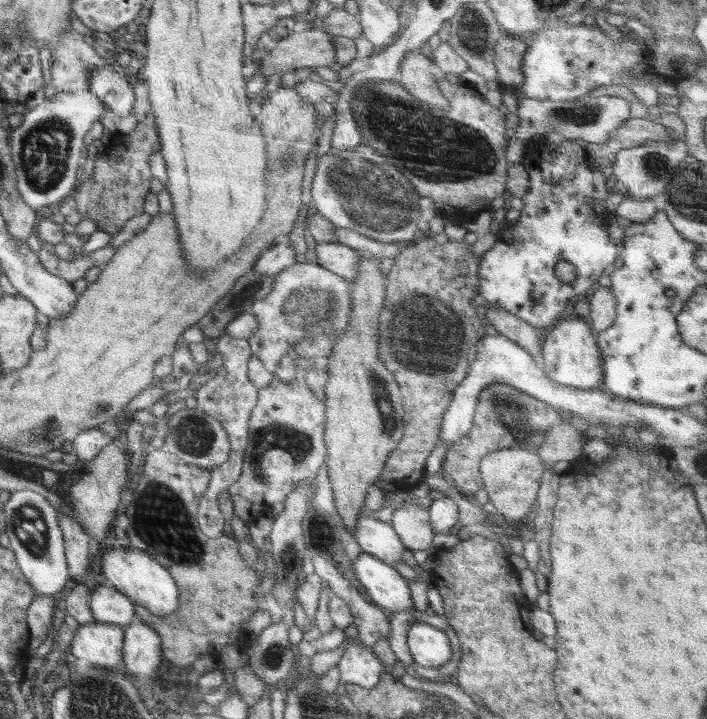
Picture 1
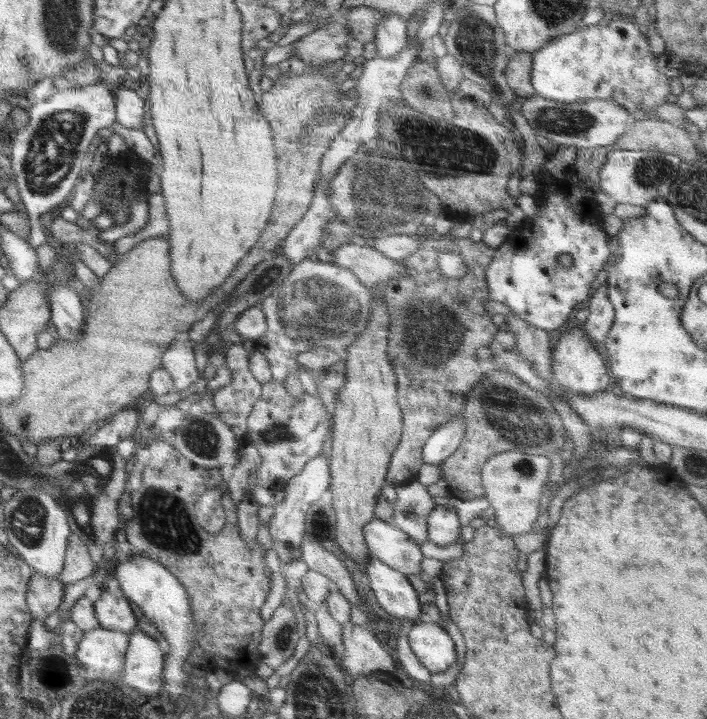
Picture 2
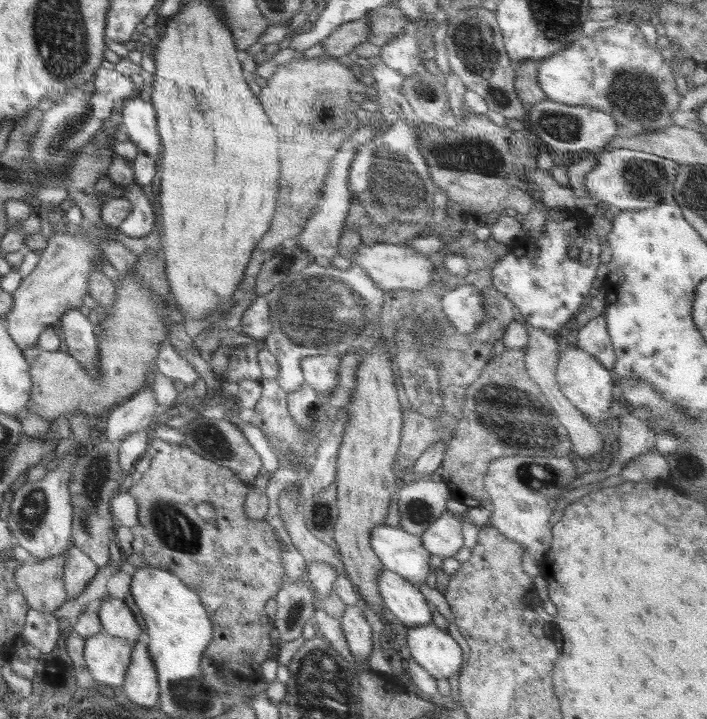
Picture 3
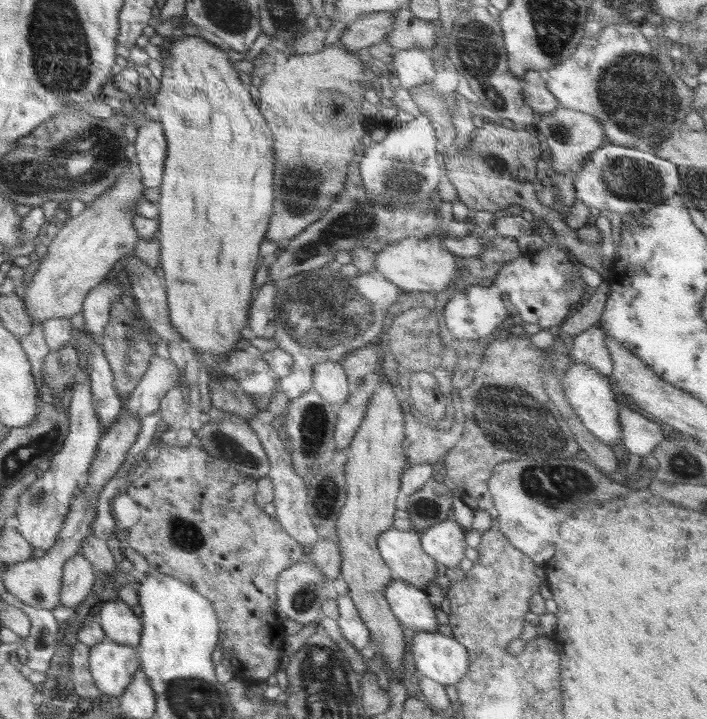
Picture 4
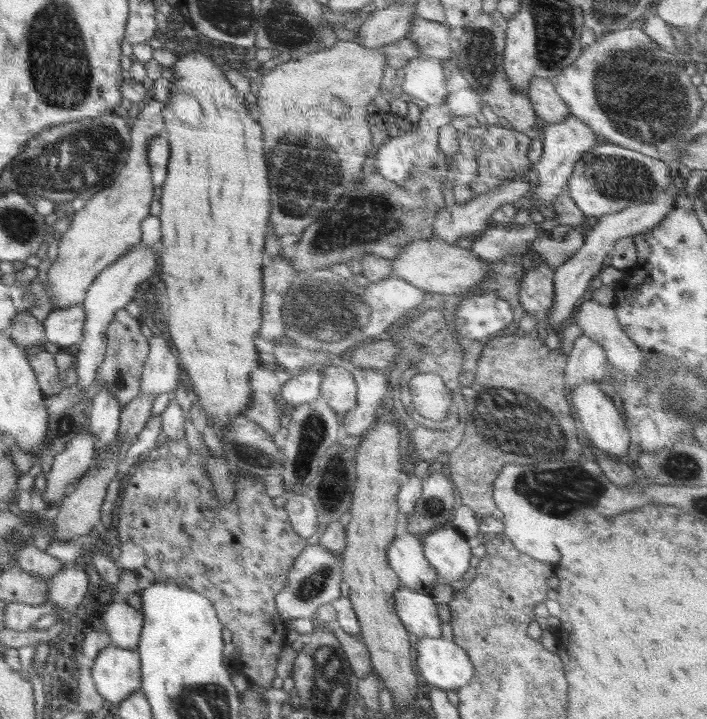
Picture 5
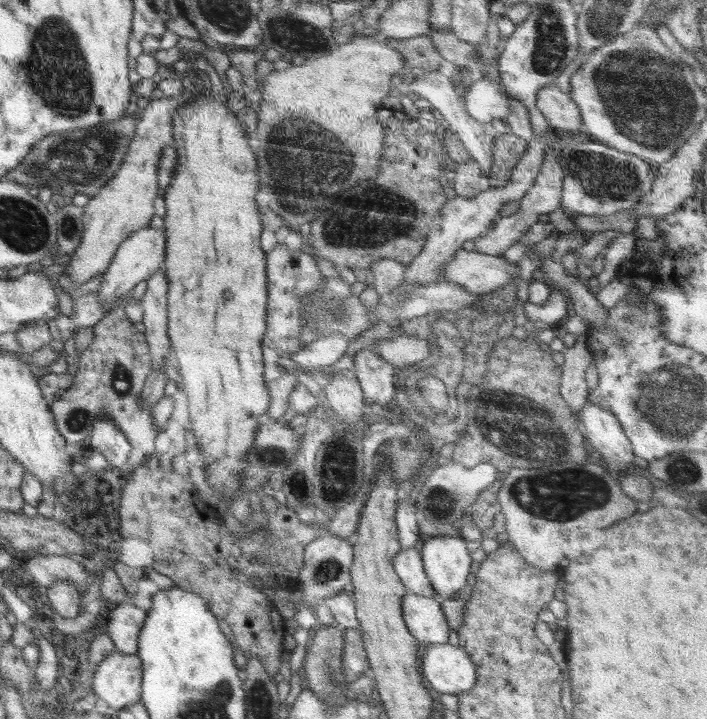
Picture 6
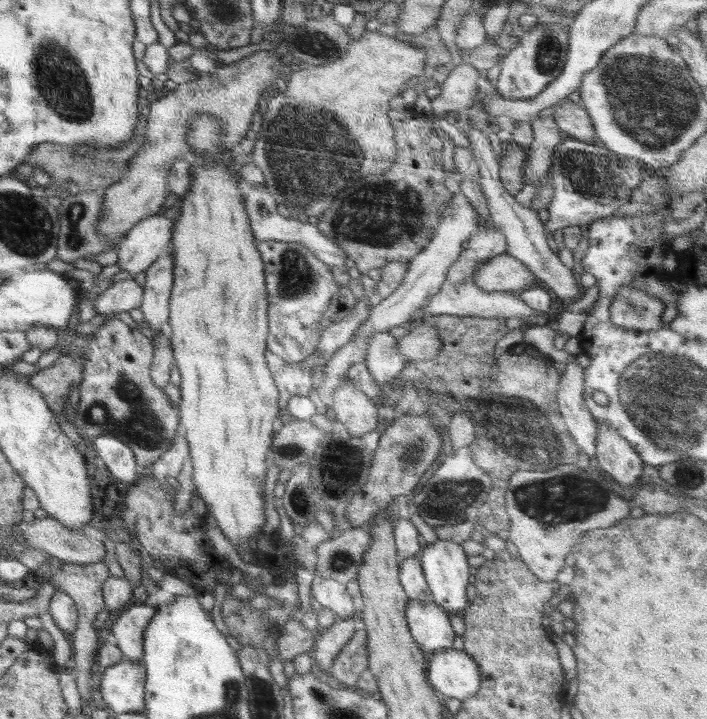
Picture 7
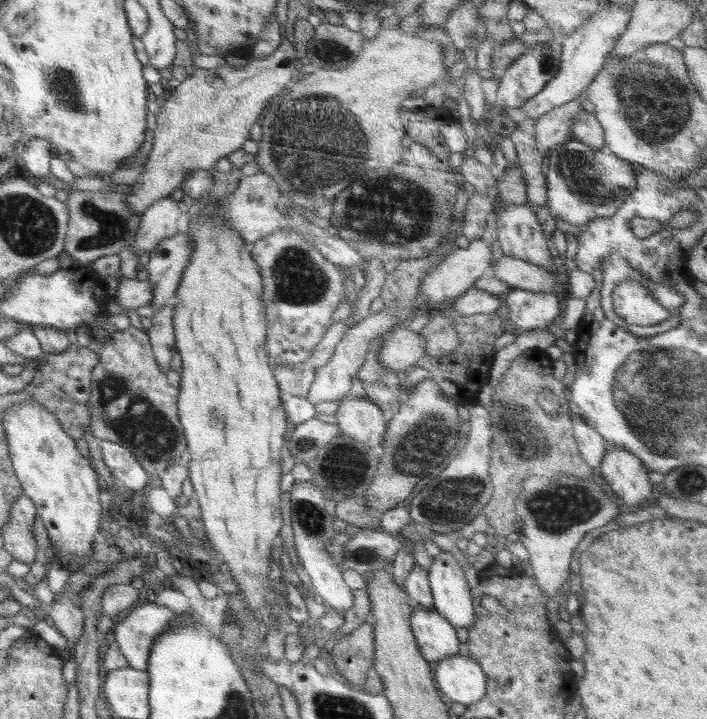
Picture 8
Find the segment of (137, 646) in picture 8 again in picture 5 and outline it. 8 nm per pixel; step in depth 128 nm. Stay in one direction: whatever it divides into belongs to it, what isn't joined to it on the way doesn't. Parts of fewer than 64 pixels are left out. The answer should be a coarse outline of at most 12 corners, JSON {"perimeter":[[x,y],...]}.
{"perimeter":[[118,598],[102,620],[112,644],[136,650],[142,610]]}

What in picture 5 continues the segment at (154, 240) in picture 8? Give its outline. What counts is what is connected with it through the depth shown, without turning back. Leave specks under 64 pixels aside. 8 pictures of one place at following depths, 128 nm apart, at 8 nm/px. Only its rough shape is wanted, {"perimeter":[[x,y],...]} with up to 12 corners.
{"perimeter":[[142,241],[102,270],[86,294],[78,385],[103,364],[115,312],[157,273],[161,242]]}

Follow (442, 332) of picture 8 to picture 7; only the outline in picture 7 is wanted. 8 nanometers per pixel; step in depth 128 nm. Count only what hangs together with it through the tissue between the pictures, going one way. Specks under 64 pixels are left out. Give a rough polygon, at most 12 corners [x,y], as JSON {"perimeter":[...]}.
{"perimeter":[[423,322],[398,338],[409,361],[429,361],[442,348],[438,328]]}

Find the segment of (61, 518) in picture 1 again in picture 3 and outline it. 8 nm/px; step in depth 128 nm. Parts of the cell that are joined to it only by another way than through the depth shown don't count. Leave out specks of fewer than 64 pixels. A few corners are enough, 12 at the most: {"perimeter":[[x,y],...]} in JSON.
{"perimeter":[[70,545],[63,570],[67,598],[76,598],[99,567]]}

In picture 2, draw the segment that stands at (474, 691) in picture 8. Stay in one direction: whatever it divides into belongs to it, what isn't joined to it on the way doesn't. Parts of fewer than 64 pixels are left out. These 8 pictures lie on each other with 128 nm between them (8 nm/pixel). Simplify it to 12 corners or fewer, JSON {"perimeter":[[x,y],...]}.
{"perimeter":[[426,620],[407,628],[413,653],[431,673],[456,662],[446,629]]}

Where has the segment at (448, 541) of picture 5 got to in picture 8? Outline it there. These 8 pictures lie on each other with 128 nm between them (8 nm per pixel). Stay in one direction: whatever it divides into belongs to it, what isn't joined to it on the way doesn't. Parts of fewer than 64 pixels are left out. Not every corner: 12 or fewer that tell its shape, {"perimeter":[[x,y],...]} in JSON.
{"perimeter":[[441,552],[427,570],[433,609],[458,628],[474,624],[464,570]]}

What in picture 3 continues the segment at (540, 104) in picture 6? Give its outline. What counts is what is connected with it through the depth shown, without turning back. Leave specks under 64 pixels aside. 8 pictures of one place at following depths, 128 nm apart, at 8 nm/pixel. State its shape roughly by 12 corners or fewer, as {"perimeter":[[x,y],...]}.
{"perimeter":[[540,61],[520,62],[514,89],[527,105],[547,99],[538,85]]}

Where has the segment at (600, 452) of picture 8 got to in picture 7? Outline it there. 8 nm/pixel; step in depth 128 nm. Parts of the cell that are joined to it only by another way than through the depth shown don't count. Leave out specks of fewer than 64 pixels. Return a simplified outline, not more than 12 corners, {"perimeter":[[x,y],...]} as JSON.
{"perimeter":[[572,358],[559,381],[559,412],[593,459],[598,423],[584,404],[583,369]]}

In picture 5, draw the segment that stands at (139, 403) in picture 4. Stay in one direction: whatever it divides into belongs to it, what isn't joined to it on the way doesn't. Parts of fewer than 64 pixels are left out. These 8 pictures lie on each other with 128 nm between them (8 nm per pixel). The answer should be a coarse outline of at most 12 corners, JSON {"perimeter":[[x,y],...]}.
{"perimeter":[[163,333],[147,338],[150,350],[140,380],[140,393],[174,393],[183,376]]}

